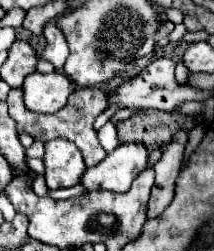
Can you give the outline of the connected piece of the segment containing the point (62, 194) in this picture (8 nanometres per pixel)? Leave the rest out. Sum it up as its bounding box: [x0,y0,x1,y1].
[49,184,86,200]

